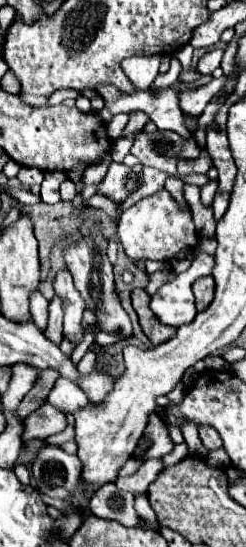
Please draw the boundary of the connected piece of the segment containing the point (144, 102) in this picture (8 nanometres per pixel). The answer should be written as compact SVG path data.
M101 85L95 91L103 95L107 103L105 109L97 111L97 117L103 119L105 123L109 123L111 117L117 113L143 111L159 129L171 129L183 137L191 135L191 131L187 131L183 125L183 113L179 107L179 89L173 85L165 89L157 89L157 91L153 89L137 91L133 95L123 93L111 85Z

